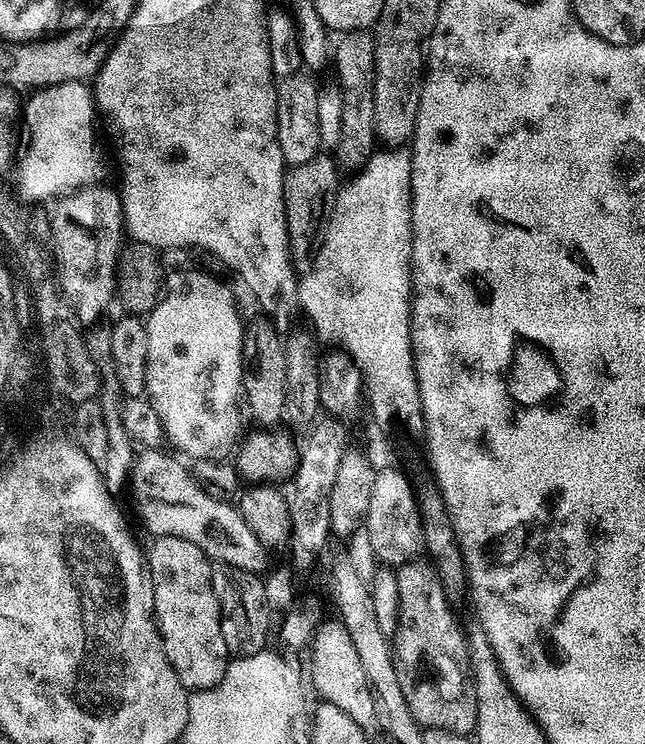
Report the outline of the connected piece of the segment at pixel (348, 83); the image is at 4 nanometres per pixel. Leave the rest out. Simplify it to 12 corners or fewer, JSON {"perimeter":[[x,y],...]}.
{"perimeter":[[373,33],[334,44],[342,90],[341,169],[359,170],[374,130]]}

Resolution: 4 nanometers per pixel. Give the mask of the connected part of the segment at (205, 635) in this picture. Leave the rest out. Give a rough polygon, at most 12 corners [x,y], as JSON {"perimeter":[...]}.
{"perimeter":[[157,536],[146,552],[156,628],[184,687],[230,663],[213,561]]}

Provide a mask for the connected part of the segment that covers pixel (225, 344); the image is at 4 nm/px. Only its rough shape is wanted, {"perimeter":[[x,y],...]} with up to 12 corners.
{"perimeter":[[166,276],[146,399],[181,457],[237,443],[245,321],[220,280]]}

